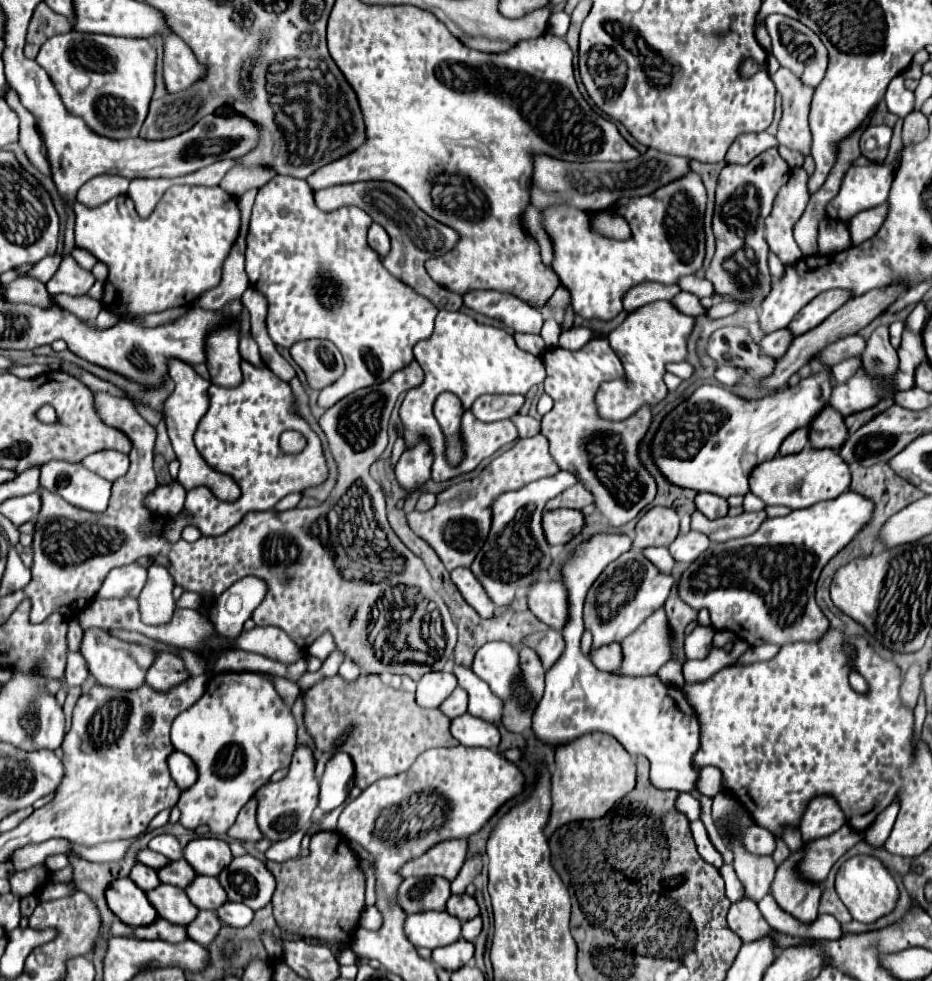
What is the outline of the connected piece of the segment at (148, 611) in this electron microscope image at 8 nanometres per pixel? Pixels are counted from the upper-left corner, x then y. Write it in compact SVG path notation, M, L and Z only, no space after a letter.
M151 563L149 579L145 583L145 589L139 595L141 617L145 617L145 623L159 625L169 621L175 609L173 587L175 587L175 581L169 575L169 571L157 563Z

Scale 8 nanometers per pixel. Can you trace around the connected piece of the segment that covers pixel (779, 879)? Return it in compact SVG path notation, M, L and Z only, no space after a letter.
M803 851L791 853L791 857L777 867L777 877L773 879L771 895L775 897L777 905L785 913L809 925L817 919L821 887L807 883L797 875L797 863L801 857L803 857Z

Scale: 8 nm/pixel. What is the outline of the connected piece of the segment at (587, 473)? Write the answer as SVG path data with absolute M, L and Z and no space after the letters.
M593 339L579 351L567 351L561 347L547 349L543 353L543 365L547 369L545 391L553 397L553 409L541 419L541 433L549 441L549 453L555 463L577 477L577 481L591 491L595 509L613 525L625 525L645 509L655 493L655 481L639 463L639 447L645 438L652 412L643 405L631 417L623 421L601 419L595 405L595 393L601 383L623 375L623 367L607 339Z

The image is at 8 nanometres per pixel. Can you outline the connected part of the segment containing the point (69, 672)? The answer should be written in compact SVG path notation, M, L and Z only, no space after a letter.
M79 653L67 655L67 669L65 669L65 683L67 687L81 687L89 677L89 669L85 665L85 659Z

